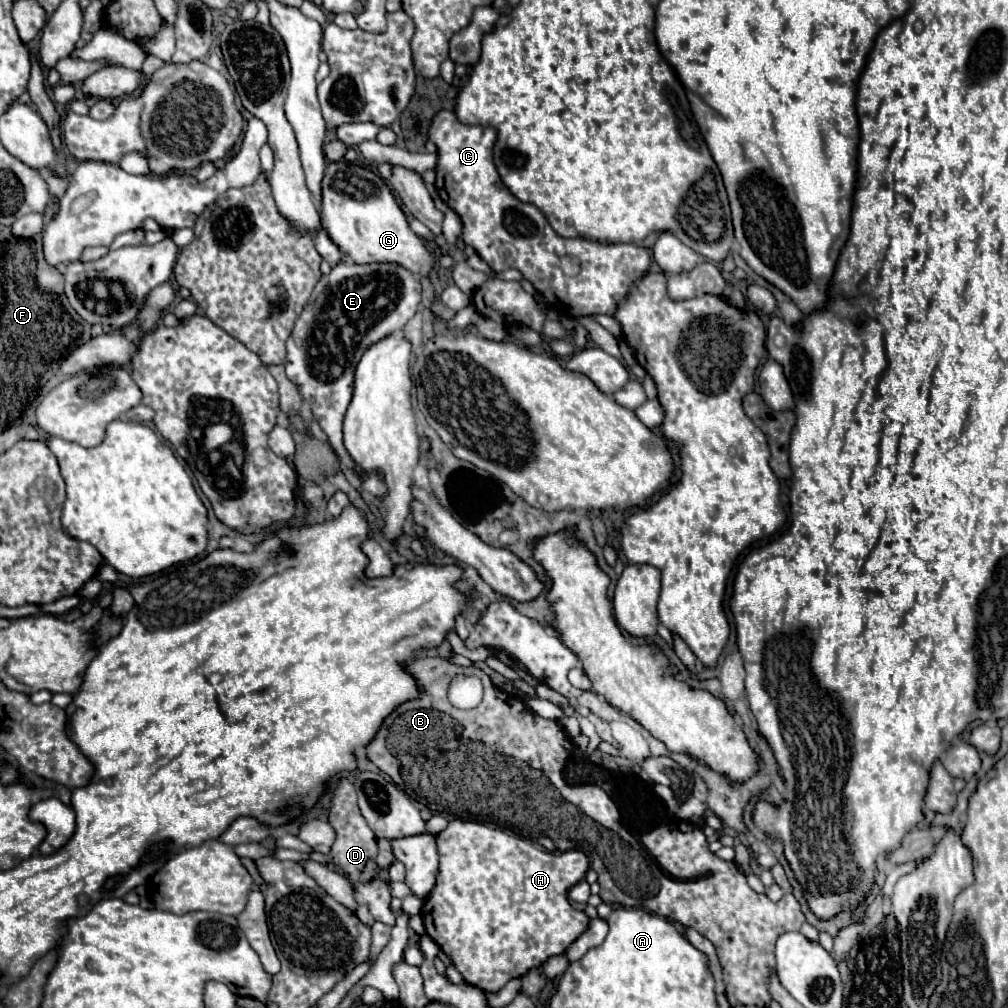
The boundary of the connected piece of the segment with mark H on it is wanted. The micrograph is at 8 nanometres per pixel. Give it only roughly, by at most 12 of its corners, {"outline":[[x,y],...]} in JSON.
{"outline":[[436,836],[426,934],[496,994],[588,928],[580,850]]}

